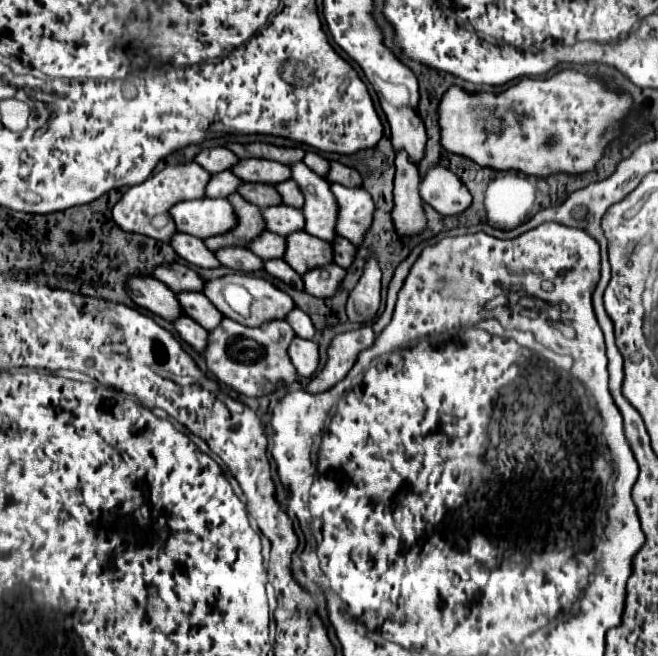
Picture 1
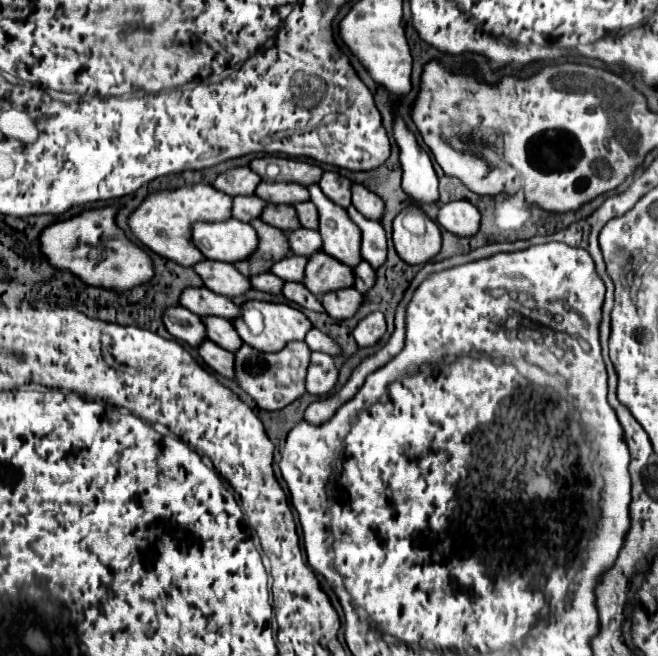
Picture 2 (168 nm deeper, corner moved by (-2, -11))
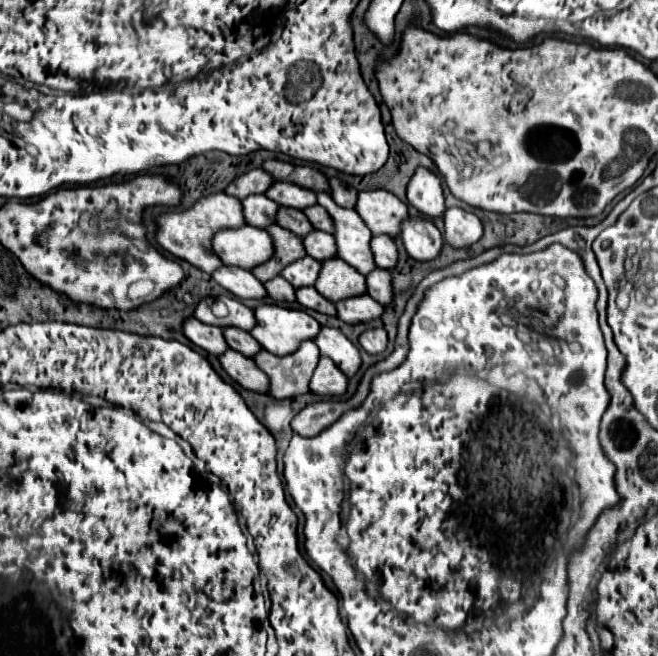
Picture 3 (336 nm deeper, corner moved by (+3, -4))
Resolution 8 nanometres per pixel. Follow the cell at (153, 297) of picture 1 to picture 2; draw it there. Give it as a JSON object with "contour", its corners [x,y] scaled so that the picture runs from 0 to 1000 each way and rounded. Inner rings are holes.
{"contour":[[[277,466],[252,470],[246,491],[264,515],[271,515],[289,527],[301,527],[313,515],[313,503],[310,503],[307,488]]]}

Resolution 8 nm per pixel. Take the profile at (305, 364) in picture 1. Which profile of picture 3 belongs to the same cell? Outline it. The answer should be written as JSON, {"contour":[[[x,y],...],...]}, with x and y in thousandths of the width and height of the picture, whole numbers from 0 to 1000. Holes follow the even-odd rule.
{"contour":[[[488,544],[476,575],[473,575],[473,596],[482,602],[503,602],[515,605],[527,596],[530,578],[521,572],[521,566],[497,544]]]}

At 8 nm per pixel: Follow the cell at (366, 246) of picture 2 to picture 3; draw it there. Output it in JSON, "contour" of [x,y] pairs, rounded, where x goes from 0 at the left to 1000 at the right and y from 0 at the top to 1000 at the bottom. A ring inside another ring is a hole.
{"contour":[[[567,361],[564,380],[570,389],[570,401],[579,410],[600,410],[603,407],[603,373],[594,361]]]}

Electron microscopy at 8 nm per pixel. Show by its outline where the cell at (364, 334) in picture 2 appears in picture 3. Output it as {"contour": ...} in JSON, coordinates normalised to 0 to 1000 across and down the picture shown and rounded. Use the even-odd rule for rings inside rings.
{"contour":[[[576,498],[561,502],[546,514],[546,523],[558,538],[576,541],[576,538],[582,538],[588,532],[588,508],[585,508],[585,502],[576,502]]]}

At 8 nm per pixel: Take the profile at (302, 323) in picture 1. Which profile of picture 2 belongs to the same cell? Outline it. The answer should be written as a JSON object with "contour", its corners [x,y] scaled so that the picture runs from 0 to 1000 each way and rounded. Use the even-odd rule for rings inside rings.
{"contour":[[[474,500],[474,503],[468,506],[468,512],[462,515],[462,521],[468,524],[468,530],[471,530],[471,534],[492,537],[492,540],[502,540],[502,543],[517,540],[514,524],[511,524],[505,515],[498,515],[495,509],[489,509],[486,503],[480,503],[480,500]]]}

